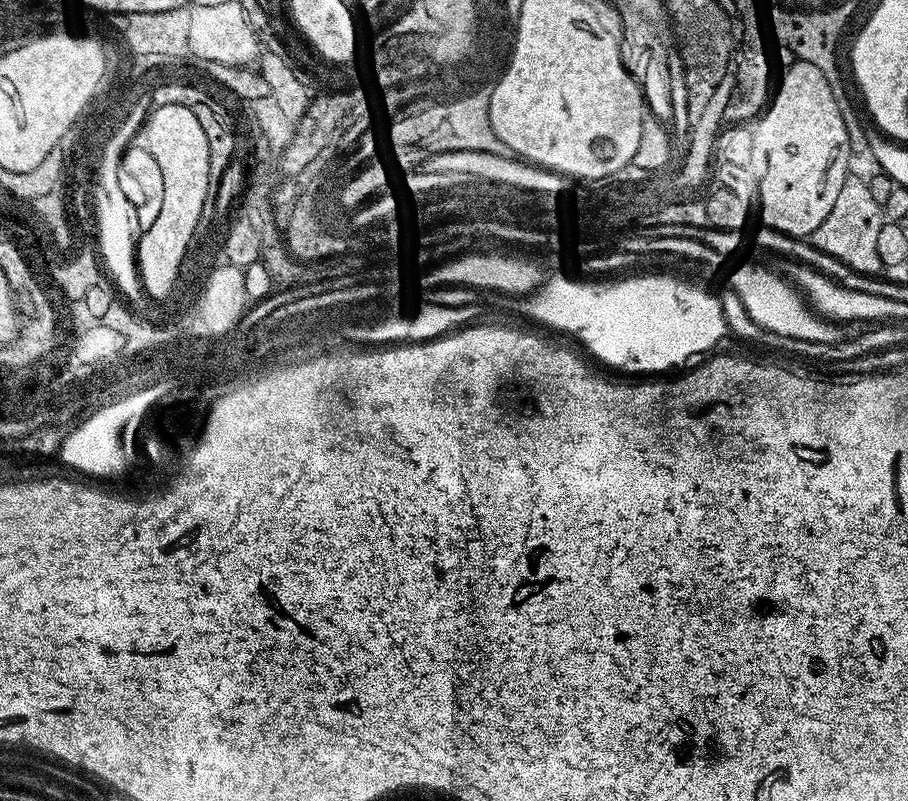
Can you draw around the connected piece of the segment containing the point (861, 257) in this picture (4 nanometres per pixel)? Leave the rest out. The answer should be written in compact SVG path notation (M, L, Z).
M849 174L842 182L842 190L838 190L838 199L830 214L822 221L822 226L814 230L810 237L812 247L832 255L838 262L846 262L851 271L861 274L876 274L882 265L878 256L878 232L885 224L882 207L874 202L870 194L868 180L859 180L856 174Z

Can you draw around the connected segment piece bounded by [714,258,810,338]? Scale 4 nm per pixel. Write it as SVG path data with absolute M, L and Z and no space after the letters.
M734 258L734 266L738 272L730 280L714 280L718 286L724 286L720 294L734 294L736 300L742 306L742 316L752 324L766 324L774 328L774 334L778 338L792 338L798 336L808 336L808 314L804 302L796 296L792 288L788 288L788 282L782 282L780 272L768 272L758 266L758 258Z

